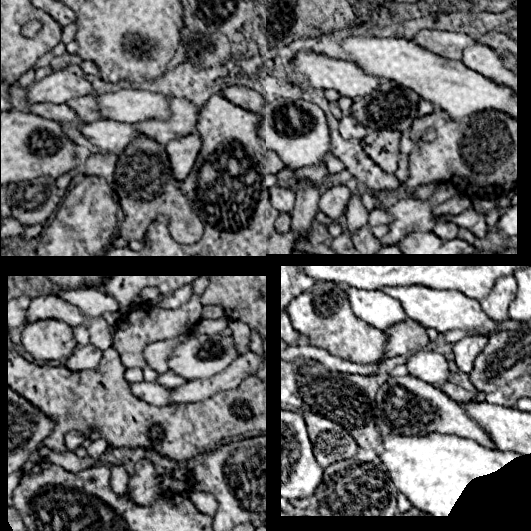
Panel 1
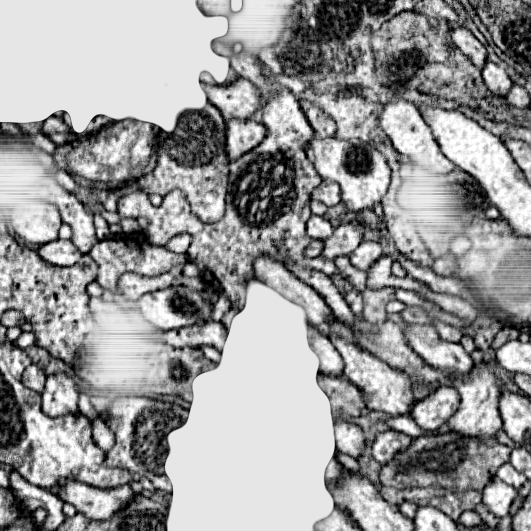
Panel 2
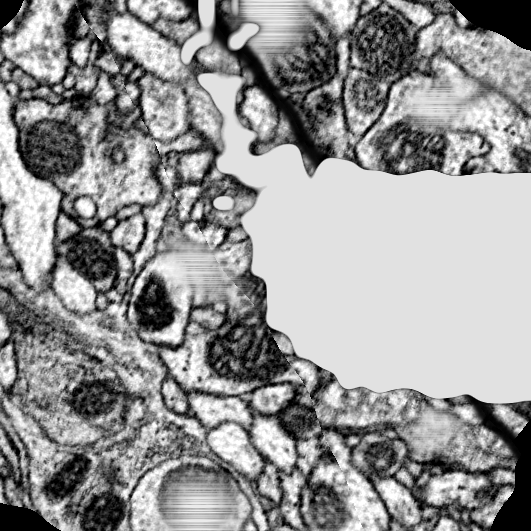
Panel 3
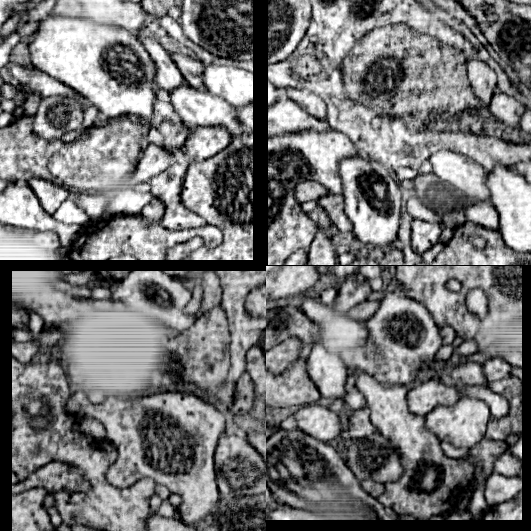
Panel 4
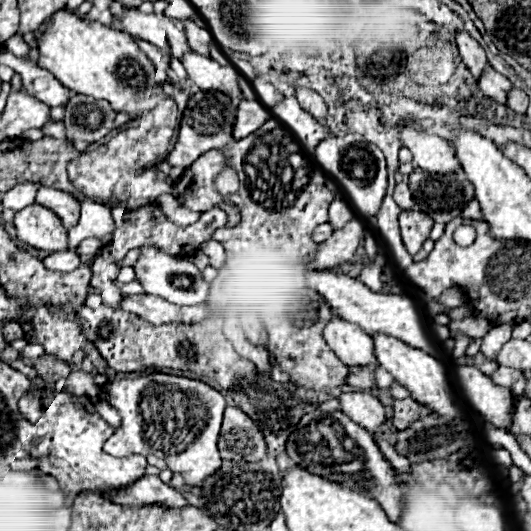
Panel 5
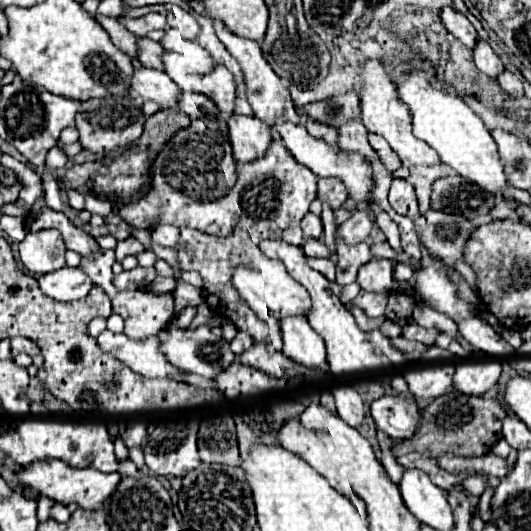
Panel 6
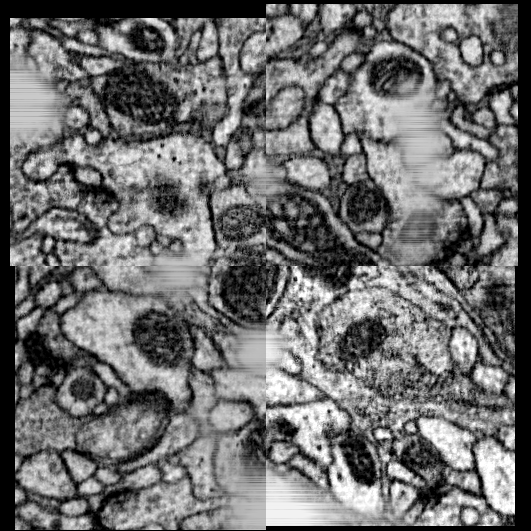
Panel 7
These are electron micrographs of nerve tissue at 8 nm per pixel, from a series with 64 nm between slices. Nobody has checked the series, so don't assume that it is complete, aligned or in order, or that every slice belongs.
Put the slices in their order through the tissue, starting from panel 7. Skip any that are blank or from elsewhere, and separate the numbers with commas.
7, 4, 3, 5, 1, 2, 6

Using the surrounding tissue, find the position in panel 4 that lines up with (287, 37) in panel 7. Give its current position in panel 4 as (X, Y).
(292, 288)

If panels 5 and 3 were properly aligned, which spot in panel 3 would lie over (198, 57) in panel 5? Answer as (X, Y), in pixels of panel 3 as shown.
(283, 477)

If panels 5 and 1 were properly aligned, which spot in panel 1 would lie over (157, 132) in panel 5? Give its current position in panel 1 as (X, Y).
(102, 215)

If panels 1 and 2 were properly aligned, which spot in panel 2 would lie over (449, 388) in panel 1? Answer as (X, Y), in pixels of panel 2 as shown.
(352, 465)

